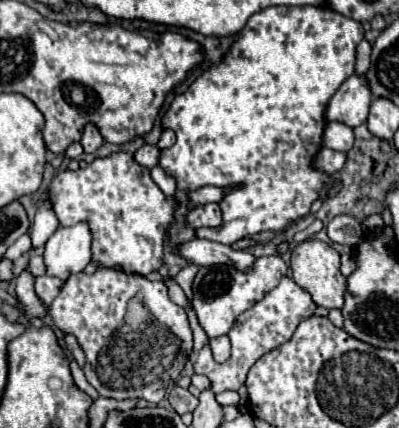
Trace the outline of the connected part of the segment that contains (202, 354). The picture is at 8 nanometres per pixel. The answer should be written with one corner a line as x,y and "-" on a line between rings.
284,276
274,290
270,290
260,302
256,302
250,310
242,312
236,318
234,326
228,332
228,338
232,342
230,360
224,364
215,362
209,346
205,345
196,356
192,354
189,358
194,372
197,374
202,372
204,376
210,378
210,382
212,382
210,390
214,394
220,394
224,390
238,390
244,384
246,374
254,366
254,362
260,360
266,352
272,352
274,348
280,348
286,340
290,340
290,336
294,336
298,324
302,320
308,320
314,314
314,310
316,310
316,304
314,304
312,296
304,288
300,288
292,278

